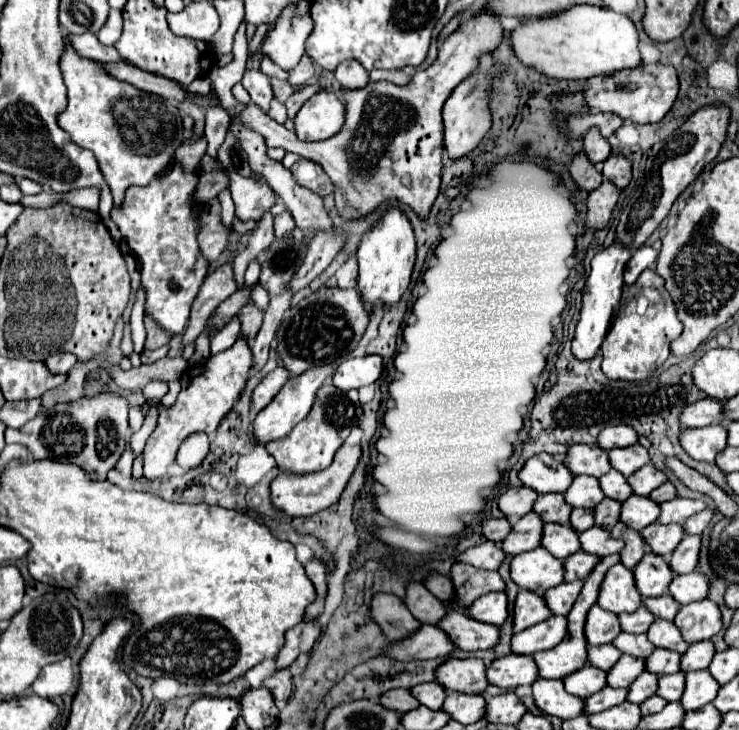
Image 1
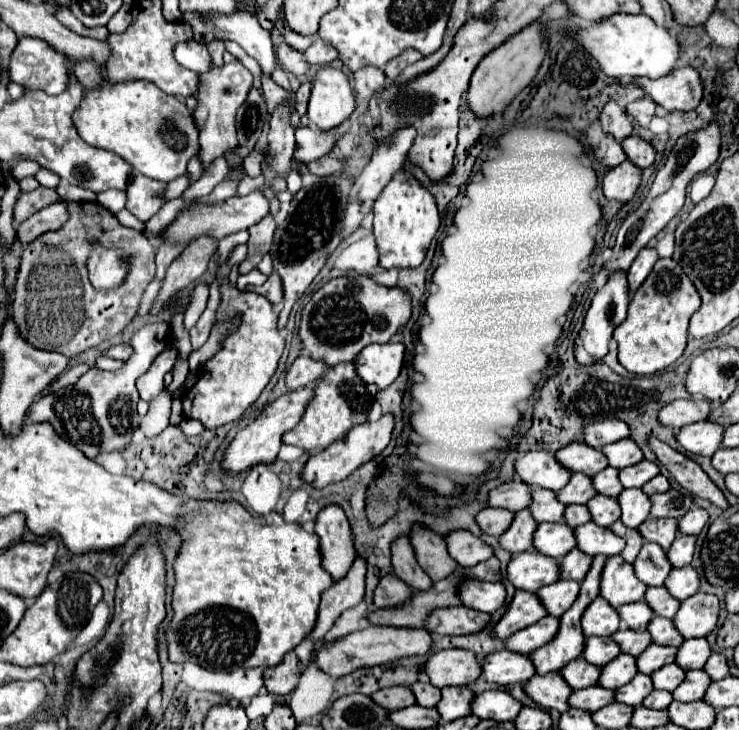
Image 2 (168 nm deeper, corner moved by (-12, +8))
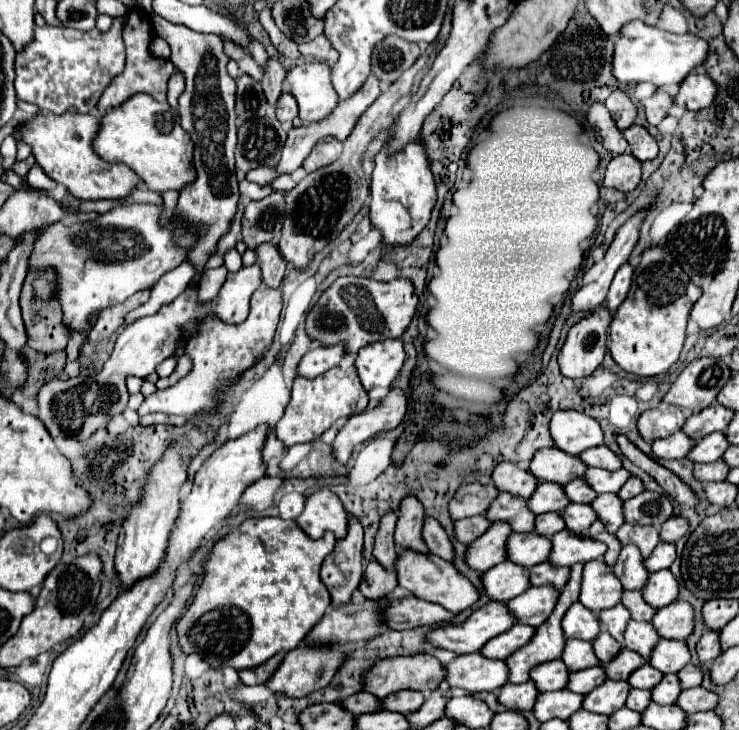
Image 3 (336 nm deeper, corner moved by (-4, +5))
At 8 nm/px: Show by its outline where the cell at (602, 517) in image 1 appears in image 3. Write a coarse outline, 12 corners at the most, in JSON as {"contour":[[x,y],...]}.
{"contour":[[568,503],[560,515],[566,529],[586,533],[596,521],[590,505]]}

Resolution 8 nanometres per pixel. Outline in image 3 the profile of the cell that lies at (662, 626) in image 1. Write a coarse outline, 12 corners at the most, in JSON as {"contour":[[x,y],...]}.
{"contour":[[628,621],[626,647],[648,657],[658,633],[652,623]]}

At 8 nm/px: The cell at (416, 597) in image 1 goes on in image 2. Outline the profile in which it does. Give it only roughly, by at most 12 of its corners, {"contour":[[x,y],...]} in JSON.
{"contour":[[404,536],[392,546],[394,574],[412,590],[432,588]]}

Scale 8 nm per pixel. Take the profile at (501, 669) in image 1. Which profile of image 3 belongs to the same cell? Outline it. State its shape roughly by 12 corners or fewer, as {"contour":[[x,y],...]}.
{"contour":[[480,653],[446,665],[450,689],[496,691],[508,681],[504,661]]}

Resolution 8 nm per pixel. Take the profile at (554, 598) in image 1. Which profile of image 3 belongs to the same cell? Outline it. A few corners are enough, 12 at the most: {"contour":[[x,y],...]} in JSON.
{"contour":[[528,587],[506,603],[522,625],[548,619],[558,591]]}

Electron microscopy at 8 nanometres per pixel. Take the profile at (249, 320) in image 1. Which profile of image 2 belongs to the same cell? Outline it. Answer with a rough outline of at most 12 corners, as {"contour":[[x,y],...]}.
{"contour":[[276,272],[262,286],[248,290],[262,294],[270,304],[282,302],[282,282]]}

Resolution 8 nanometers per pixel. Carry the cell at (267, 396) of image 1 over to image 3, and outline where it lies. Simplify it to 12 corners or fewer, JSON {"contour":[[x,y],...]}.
{"contour":[[318,345],[308,351],[298,375],[318,377],[340,365],[346,345]]}

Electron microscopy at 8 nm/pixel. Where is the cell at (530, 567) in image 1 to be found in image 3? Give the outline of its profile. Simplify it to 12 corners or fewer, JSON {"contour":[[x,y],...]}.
{"contour":[[510,561],[488,569],[486,595],[508,603],[530,587],[528,569]]}

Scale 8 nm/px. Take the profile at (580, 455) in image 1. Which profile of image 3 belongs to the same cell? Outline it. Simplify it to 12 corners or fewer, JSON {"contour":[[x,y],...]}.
{"contour":[[556,447],[534,453],[528,471],[538,481],[566,485],[584,475],[578,457]]}

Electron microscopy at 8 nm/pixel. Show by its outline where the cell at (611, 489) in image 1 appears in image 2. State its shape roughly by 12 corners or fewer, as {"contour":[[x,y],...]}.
{"contour":[[608,466],[592,478],[598,494],[618,496],[624,490],[620,470]]}

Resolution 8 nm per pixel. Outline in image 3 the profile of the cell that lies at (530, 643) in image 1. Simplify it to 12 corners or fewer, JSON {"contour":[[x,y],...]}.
{"contour":[[512,625],[492,637],[480,653],[504,659],[528,643],[534,627]]}

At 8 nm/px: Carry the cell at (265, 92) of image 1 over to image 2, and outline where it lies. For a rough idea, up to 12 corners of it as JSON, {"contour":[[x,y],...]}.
{"contour":[[250,12],[188,14],[194,40],[234,40],[260,64],[276,70],[272,36]]}

